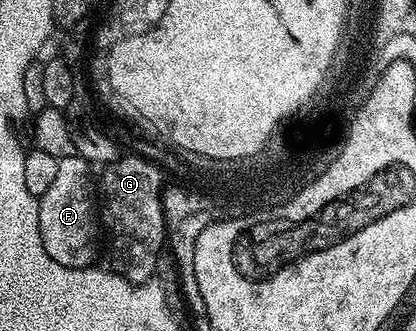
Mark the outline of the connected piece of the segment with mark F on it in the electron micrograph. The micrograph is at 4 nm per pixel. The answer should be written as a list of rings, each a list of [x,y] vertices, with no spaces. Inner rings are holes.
[[[62,154],[54,183],[39,196],[39,233],[47,257],[64,267],[94,266],[97,255],[97,215],[93,212],[93,195],[89,192],[91,165],[82,155]]]

